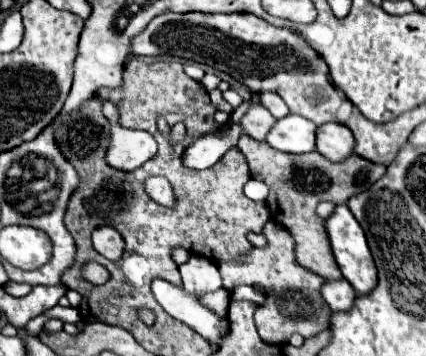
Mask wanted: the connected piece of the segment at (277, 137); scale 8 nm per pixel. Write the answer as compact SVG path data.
M300 115L280 119L268 133L266 141L286 153L312 153L316 151L316 125Z

